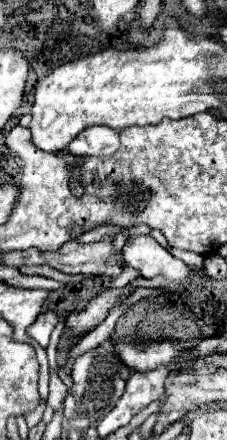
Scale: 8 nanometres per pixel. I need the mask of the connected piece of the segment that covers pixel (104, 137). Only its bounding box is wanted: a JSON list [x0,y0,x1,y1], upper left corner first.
[68,126,120,156]

